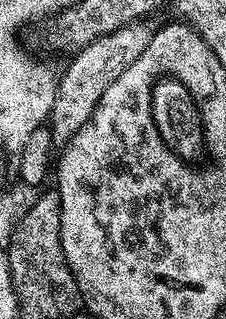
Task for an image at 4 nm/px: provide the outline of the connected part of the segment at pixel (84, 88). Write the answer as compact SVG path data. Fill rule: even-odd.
M146 19L134 21L131 25L120 27L118 31L112 31L112 35L104 35L88 43L73 54L74 58L71 59L70 66L58 77L58 94L48 118L48 128L54 136L55 146L65 146L74 133L84 123L88 123L104 91L108 91L108 87L112 87L112 83L120 79L120 75L124 75L124 71L132 67L136 59L140 59L140 51L148 47L154 34L150 23Z

